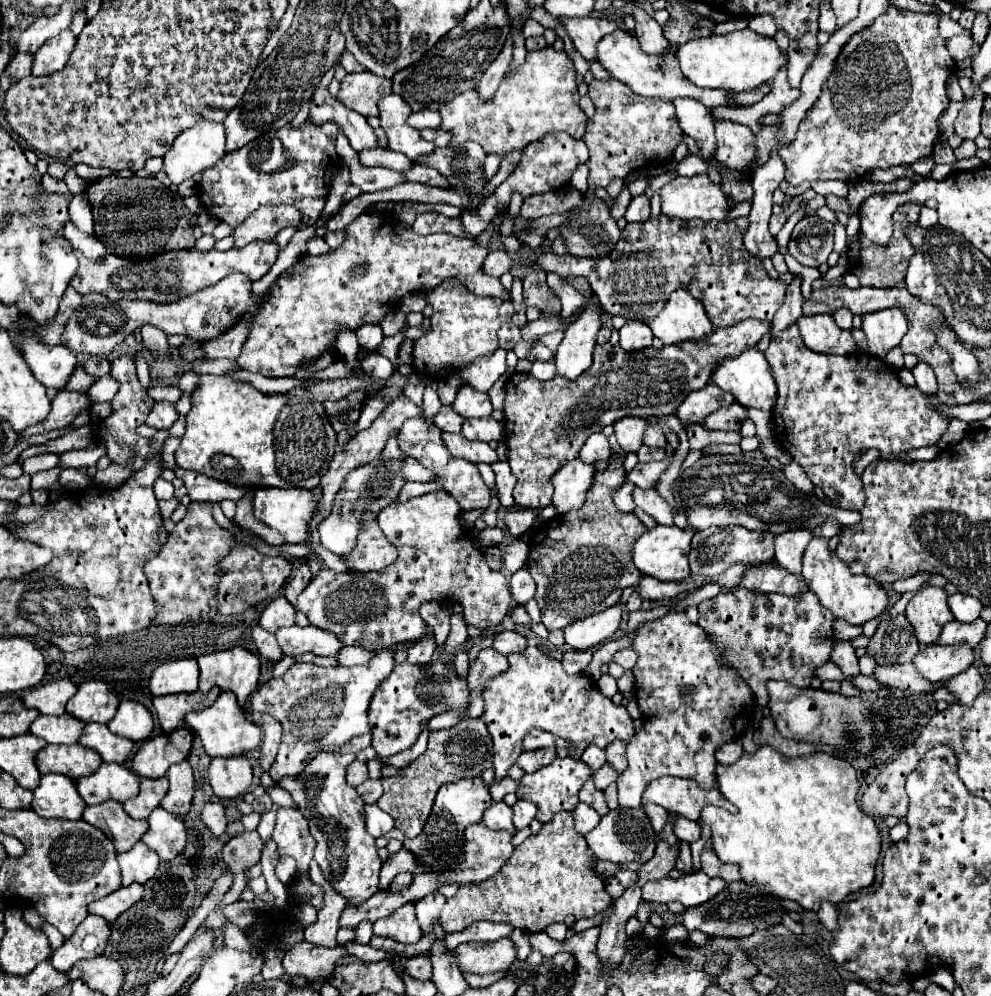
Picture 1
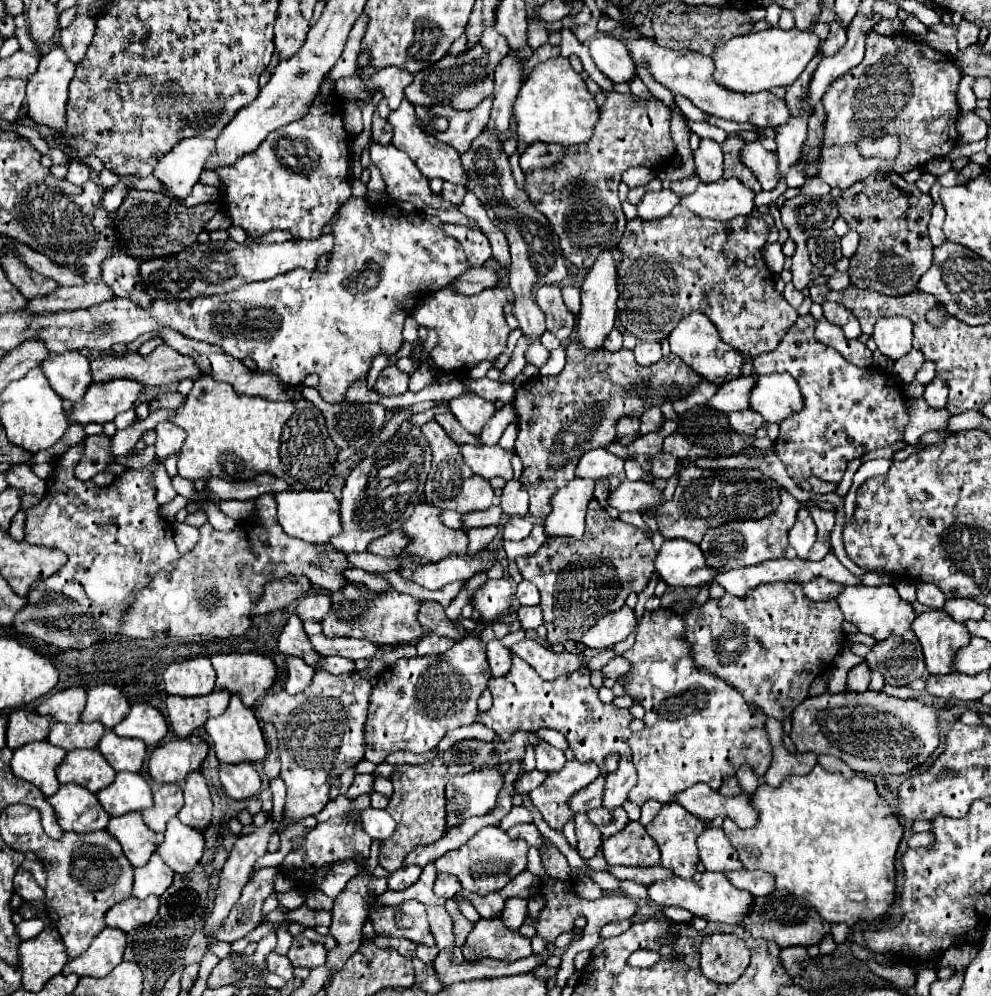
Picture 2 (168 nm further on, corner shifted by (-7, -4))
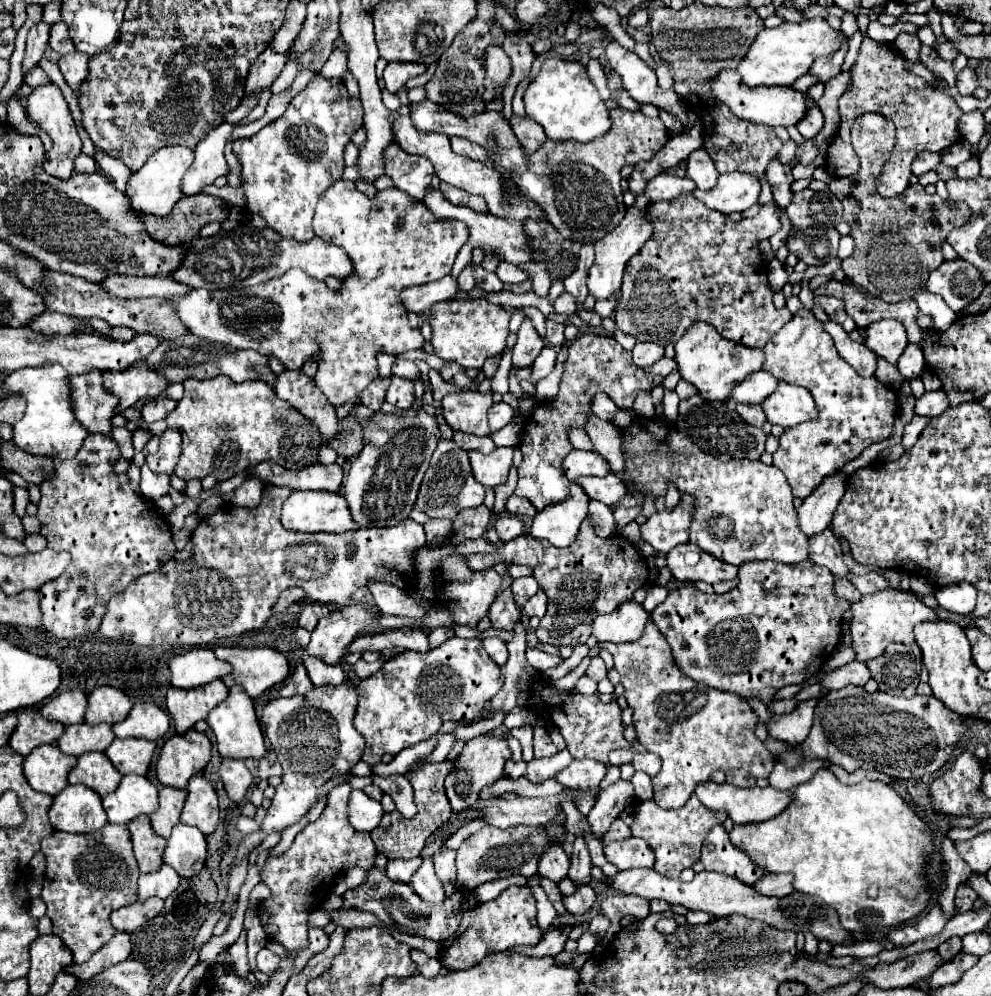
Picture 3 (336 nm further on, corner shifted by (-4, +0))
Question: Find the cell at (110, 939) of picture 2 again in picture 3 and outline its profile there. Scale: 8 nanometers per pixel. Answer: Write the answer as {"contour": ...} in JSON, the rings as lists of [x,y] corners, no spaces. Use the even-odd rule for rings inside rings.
{"contour":[[[116,932],[88,962],[70,964],[66,972],[74,974],[78,980],[90,980],[98,972],[126,960],[130,956],[130,936],[126,932]]]}

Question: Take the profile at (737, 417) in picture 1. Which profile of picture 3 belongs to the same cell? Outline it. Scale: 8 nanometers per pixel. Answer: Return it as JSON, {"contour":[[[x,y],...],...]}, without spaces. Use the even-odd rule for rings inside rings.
{"contour":[[[736,404],[736,412],[744,418],[744,422],[748,422],[750,426],[756,426],[760,428],[766,418],[764,418],[764,412],[760,406],[752,406],[752,404]]]}

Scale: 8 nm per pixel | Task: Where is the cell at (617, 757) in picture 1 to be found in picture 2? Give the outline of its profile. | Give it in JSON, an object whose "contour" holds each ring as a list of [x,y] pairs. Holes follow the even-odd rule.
{"contour":[[[621,760],[617,772],[607,776],[605,782],[605,796],[603,796],[603,808],[607,810],[615,810],[619,806],[623,806],[623,802],[629,796],[629,790],[635,786],[637,782],[637,770],[631,762]]]}

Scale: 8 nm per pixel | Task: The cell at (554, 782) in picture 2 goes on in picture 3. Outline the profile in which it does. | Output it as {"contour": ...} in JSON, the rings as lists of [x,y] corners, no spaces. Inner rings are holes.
{"contour":[[[574,758],[560,774],[554,776],[556,782],[560,782],[564,788],[592,788],[598,786],[600,780],[606,774],[606,764],[590,758]]]}

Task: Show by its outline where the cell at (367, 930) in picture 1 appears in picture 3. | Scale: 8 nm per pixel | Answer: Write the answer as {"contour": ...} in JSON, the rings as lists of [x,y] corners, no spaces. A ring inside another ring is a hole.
{"contour":[[[477,819],[463,826],[455,834],[449,837],[444,843],[442,848],[446,849],[458,849],[462,842],[468,838],[471,834],[477,832],[485,825],[485,821]]]}

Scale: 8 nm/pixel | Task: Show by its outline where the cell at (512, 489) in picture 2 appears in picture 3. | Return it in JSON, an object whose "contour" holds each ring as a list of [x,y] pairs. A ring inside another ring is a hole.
{"contour":[[[512,494],[508,498],[506,510],[510,514],[524,514],[524,516],[534,516],[536,514],[536,508],[528,502],[528,498],[522,498],[522,496],[516,496],[516,494]]]}

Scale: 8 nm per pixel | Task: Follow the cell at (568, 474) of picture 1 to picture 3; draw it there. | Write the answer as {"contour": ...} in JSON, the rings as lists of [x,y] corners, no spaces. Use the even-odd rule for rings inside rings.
{"contour":[[[572,484],[568,500],[546,506],[542,512],[534,516],[530,536],[548,540],[558,548],[570,546],[576,540],[578,528],[586,514],[588,514],[588,496],[584,494],[584,488],[580,488],[580,484]]]}

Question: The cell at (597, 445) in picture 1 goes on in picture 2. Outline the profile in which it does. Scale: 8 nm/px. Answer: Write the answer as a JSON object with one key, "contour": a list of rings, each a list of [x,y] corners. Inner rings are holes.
{"contour":[[[597,448],[597,450],[591,450],[591,452],[581,456],[577,470],[575,470],[575,476],[587,478],[587,480],[593,480],[593,482],[603,480],[603,478],[611,478],[611,476],[625,480],[623,460],[617,458],[615,454],[603,450],[603,448]]]}

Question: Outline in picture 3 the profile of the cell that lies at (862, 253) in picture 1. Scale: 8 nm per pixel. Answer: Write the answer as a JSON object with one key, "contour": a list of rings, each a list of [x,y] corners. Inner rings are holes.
{"contour":[[[862,114],[856,118],[852,126],[852,144],[860,158],[860,170],[854,176],[834,178],[830,182],[830,192],[840,198],[844,220],[850,224],[850,234],[856,242],[854,254],[842,260],[842,270],[848,280],[886,302],[914,298],[920,290],[926,290],[928,274],[944,262],[940,244],[954,226],[964,224],[970,216],[966,204],[950,204],[938,194],[930,196],[922,184],[910,184],[904,194],[896,198],[878,194],[878,174],[896,144],[894,130],[894,122],[882,114]]]}

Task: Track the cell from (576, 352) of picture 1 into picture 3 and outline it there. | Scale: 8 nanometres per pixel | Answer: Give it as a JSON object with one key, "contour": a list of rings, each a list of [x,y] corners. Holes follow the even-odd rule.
{"contour":[[[640,194],[634,202],[632,208],[626,210],[624,222],[620,222],[620,226],[616,230],[612,230],[610,234],[606,234],[600,242],[594,244],[596,250],[596,260],[588,272],[588,292],[590,296],[594,296],[596,300],[604,300],[610,298],[614,294],[620,292],[620,284],[622,284],[622,274],[626,268],[626,262],[642,248],[642,244],[650,238],[652,234],[652,226],[650,222],[644,218],[644,208],[648,206],[648,198],[644,194]]]}

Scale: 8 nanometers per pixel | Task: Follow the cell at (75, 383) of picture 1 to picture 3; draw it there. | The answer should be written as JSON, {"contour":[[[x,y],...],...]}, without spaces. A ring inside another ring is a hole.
{"contour":[[[186,334],[184,338],[176,340],[162,340],[160,346],[144,358],[148,368],[164,376],[168,382],[184,382],[188,378],[206,380],[218,374],[224,374],[232,378],[234,382],[244,380],[264,380],[266,384],[274,384],[274,374],[268,368],[268,358],[262,354],[256,354],[254,350],[236,350],[232,346],[224,346],[218,342],[208,342],[204,338],[196,338],[194,334]]]}

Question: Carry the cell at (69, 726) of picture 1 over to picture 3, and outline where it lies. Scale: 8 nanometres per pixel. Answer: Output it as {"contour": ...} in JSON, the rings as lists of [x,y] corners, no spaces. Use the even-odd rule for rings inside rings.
{"contour":[[[82,722],[82,724],[66,726],[64,734],[56,740],[56,746],[64,754],[80,756],[84,752],[104,752],[112,740],[114,740],[114,732],[110,724],[88,726],[86,722]]]}

